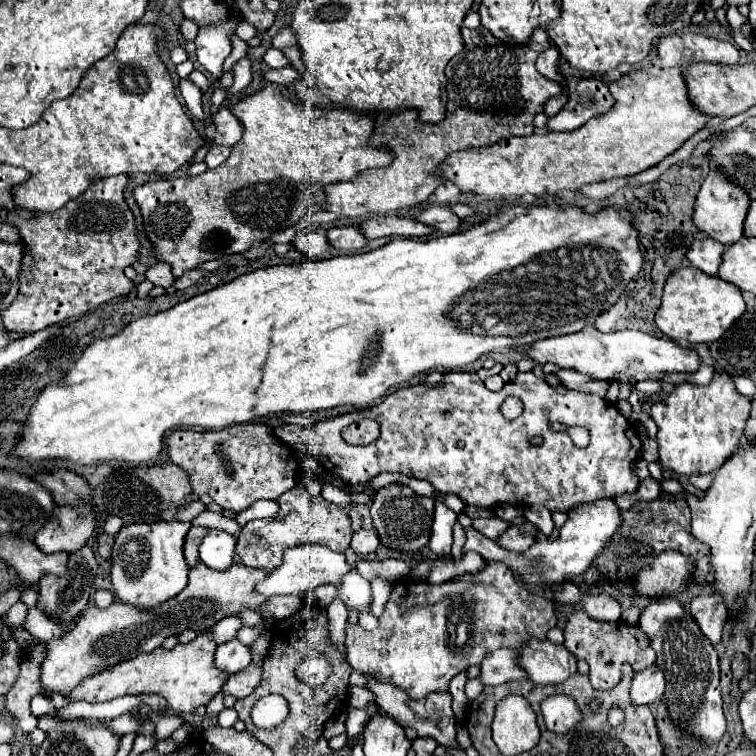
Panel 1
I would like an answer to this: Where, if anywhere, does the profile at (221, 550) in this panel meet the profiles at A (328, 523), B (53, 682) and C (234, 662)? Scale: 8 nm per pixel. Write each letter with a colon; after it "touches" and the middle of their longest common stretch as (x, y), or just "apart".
A: touches (235, 548)
B: touches (216, 569)
C: apart

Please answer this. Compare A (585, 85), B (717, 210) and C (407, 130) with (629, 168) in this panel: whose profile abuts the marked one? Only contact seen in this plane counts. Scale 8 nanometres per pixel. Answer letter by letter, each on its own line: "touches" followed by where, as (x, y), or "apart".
A: touches (591, 118)
B: apart
C: touches (476, 147)

